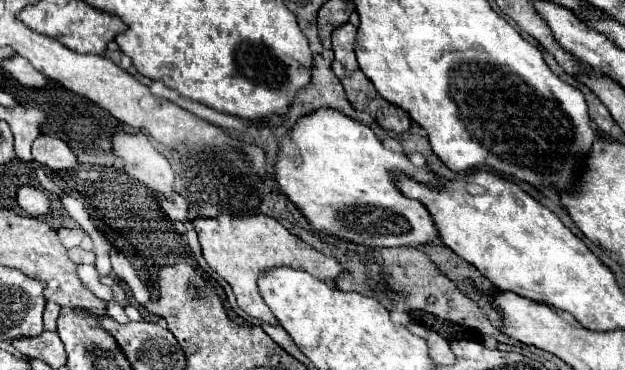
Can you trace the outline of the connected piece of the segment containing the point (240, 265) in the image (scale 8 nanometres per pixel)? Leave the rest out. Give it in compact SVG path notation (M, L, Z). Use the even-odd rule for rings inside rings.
M218 214L216 218L194 218L192 226L198 232L204 260L218 276L222 276L232 286L238 298L238 306L246 314L268 324L276 324L276 318L264 304L256 286L256 280L264 268L292 266L292 268L310 272L318 280L336 280L336 276L342 272L340 264L334 258L328 258L322 252L314 250L310 244L290 234L280 222L276 222L270 216Z

